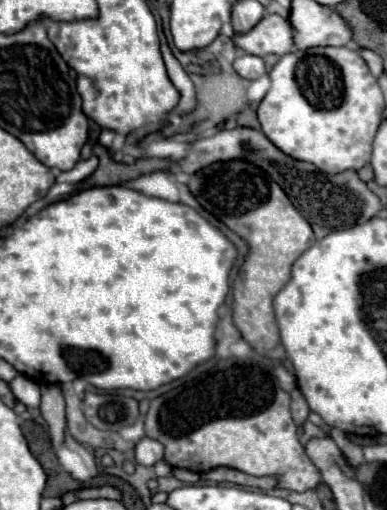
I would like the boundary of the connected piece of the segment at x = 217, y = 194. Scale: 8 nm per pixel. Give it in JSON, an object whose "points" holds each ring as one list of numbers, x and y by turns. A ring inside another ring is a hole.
{"points":[[245,160,215,162,199,170,189,182,189,190,207,212,217,216,251,246,241,274,235,280,235,326,241,330,243,340,255,348,255,352,273,360,285,360,285,348,273,316,273,296,277,296,277,292,289,282,293,260,315,244,309,222,297,212,297,208,293,208,291,200,269,174,257,170]]}

